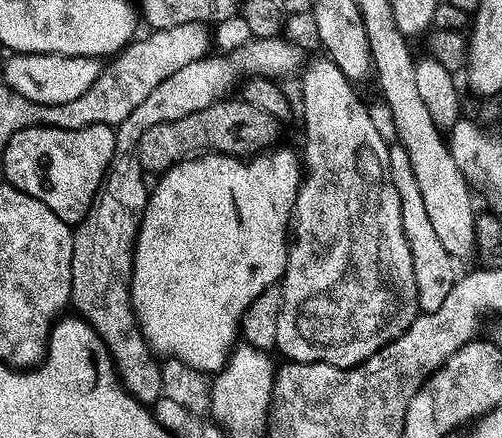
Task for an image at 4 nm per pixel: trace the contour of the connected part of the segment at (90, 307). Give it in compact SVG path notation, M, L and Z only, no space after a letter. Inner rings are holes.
M281 36L274 38L260 38L258 40L251 39L246 45L242 45L239 49L227 52L225 55L207 55L201 57L196 63L188 63L188 67L180 67L180 71L176 71L176 75L168 75L168 79L164 79L164 83L160 83L160 87L156 87L156 91L152 91L152 95L148 95L144 99L144 103L140 103L140 107L136 107L132 111L132 115L128 115L128 119L124 119L116 127L114 134L114 158L110 161L110 167L106 170L106 177L102 180L102 186L98 188L98 193L94 197L94 202L90 205L90 210L84 215L84 219L79 221L76 228L73 230L74 242L72 243L72 283L70 284L70 299L69 304L74 305L73 312L82 320L87 321L89 325L96 331L96 335L100 335L100 339L104 343L104 347L110 352L110 358L114 360L114 369L118 373L118 379L122 382L123 387L130 392L141 405L147 407L153 407L156 402L162 398L161 393L161 364L159 358L156 356L153 349L151 349L149 343L144 339L144 335L140 331L138 326L138 320L134 314L134 304L130 298L130 284L132 283L132 275L134 274L134 245L138 242L138 231L142 228L142 216L146 214L146 202L148 200L148 184L146 185L147 178L144 176L144 170L142 164L138 162L138 140L140 135L144 131L148 131L152 127L156 127L156 123L168 123L169 121L175 121L176 119L184 119L184 115L192 115L192 111L200 111L206 109L210 105L214 105L217 101L223 100L227 96L226 93L230 89L230 84L234 80L237 82L239 79L247 79L251 77L266 77L269 79L286 79L291 75L297 74L299 70L303 68L304 60L302 61L302 53L297 44L287 39L283 39Z

